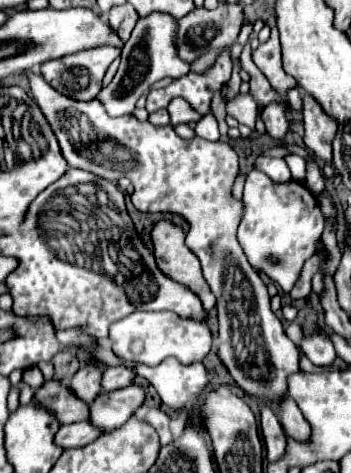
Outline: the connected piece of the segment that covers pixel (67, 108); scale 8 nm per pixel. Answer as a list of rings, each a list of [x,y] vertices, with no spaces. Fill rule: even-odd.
[[[30,71],[30,73],[26,73],[26,77],[30,79],[30,87],[32,87],[30,95],[36,99],[42,113],[50,121],[50,125],[58,137],[62,155],[66,157],[70,167],[78,167],[78,169],[90,171],[94,175],[100,175],[100,169],[104,169],[110,179],[128,177],[134,185],[132,203],[138,211],[178,213],[190,223],[186,245],[200,259],[204,279],[218,299],[218,305],[216,305],[218,321],[220,321],[218,355],[220,355],[222,363],[226,365],[226,369],[230,371],[232,379],[246,393],[250,393],[258,399],[262,399],[262,397],[270,399],[272,403],[278,405],[288,393],[286,377],[290,373],[300,371],[300,351],[286,337],[280,319],[270,309],[270,295],[266,291],[264,281],[260,279],[258,271],[254,267],[250,267],[250,263],[236,239],[236,227],[238,227],[238,219],[242,215],[242,201],[234,201],[230,195],[232,183],[238,175],[236,151],[228,143],[222,143],[222,141],[206,141],[200,137],[194,137],[190,141],[180,139],[174,133],[172,125],[154,127],[148,121],[140,123],[134,115],[124,115],[124,117],[112,119],[106,115],[106,111],[104,111],[102,103],[98,103],[98,99],[74,101],[66,95],[60,95],[42,79],[42,75],[38,71]]]

